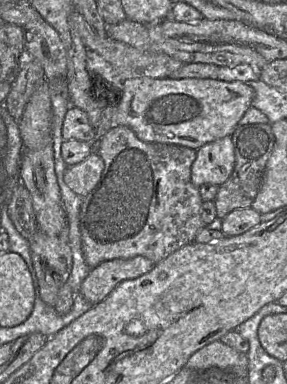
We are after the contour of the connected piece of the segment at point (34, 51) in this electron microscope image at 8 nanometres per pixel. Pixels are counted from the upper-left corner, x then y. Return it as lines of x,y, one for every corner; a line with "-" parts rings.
44,19
30,22
23,29
25,51
41,64
47,81
66,77
67,50
60,34

